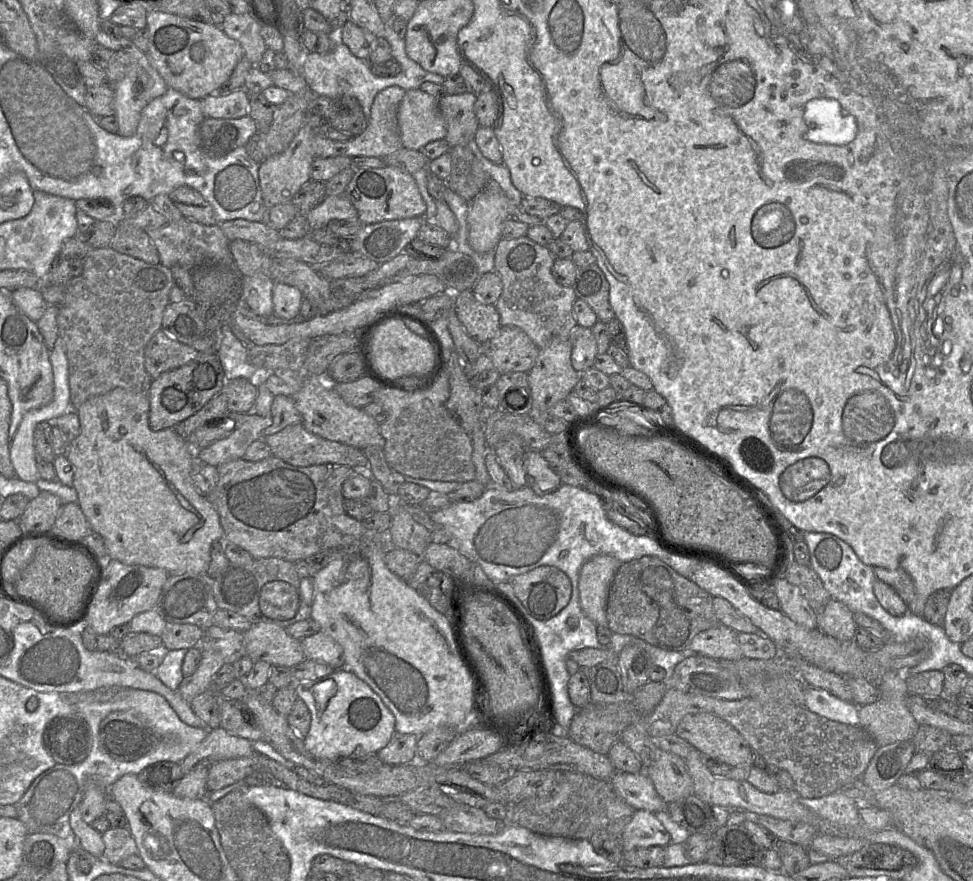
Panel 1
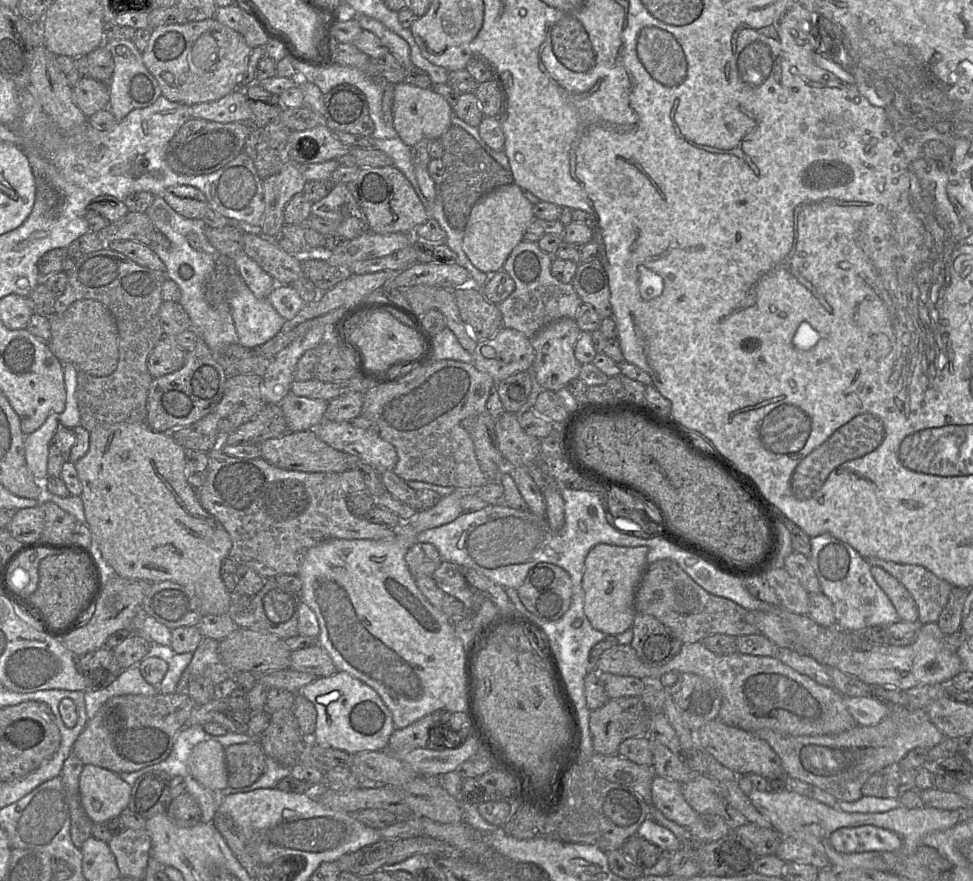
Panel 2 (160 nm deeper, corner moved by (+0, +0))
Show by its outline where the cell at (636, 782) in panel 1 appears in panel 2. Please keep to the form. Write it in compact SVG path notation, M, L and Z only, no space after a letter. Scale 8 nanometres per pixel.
M656 775L652 781L651 794L652 804L667 819L684 828L696 821L699 814L686 802L681 783Z

